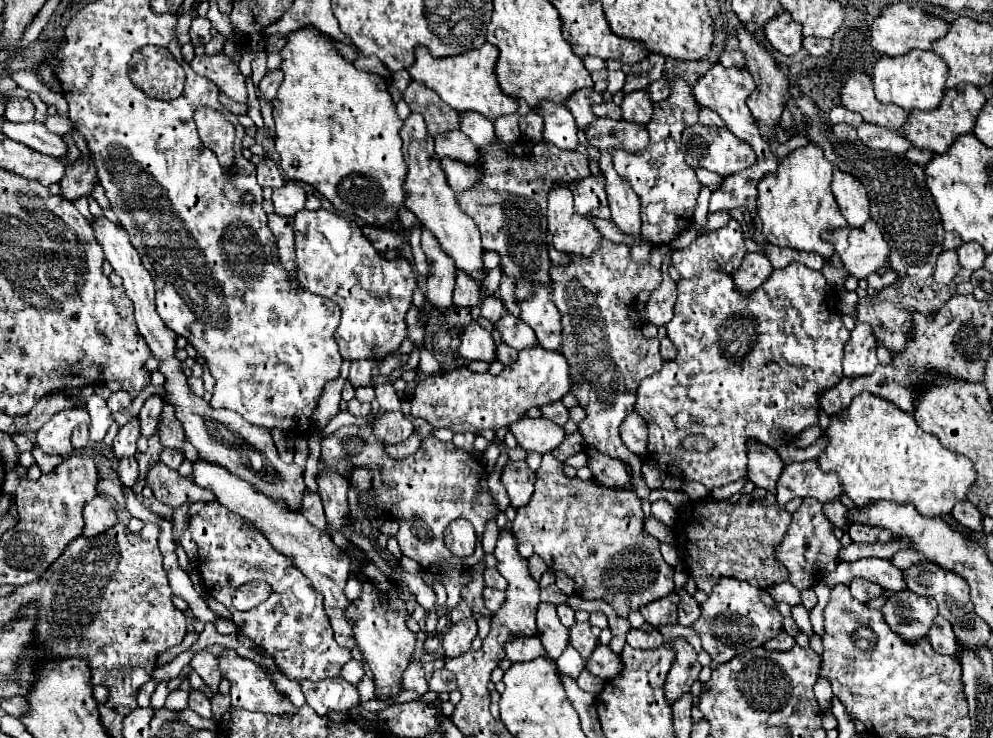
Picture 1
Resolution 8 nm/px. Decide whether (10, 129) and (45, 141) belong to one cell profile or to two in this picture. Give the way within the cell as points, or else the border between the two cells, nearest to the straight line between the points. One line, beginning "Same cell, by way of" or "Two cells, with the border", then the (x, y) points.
Same cell, by way of (32, 128)

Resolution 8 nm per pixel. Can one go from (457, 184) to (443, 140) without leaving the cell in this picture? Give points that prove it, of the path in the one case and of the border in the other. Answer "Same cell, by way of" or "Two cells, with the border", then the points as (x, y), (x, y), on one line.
Two cells, with the border (441, 157), (456, 159), (462, 161), (463, 163), (466, 163), (467, 165), (472, 165), (473, 167), (476, 166)

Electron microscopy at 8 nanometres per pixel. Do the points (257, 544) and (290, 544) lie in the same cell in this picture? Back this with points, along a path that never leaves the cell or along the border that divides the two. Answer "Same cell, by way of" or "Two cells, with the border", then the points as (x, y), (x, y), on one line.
Two cells, with the border (233, 513), (242, 517), (255, 529), (258, 529), (266, 537), (271, 547), (281, 552), (286, 558), (289, 558), (308, 580)

